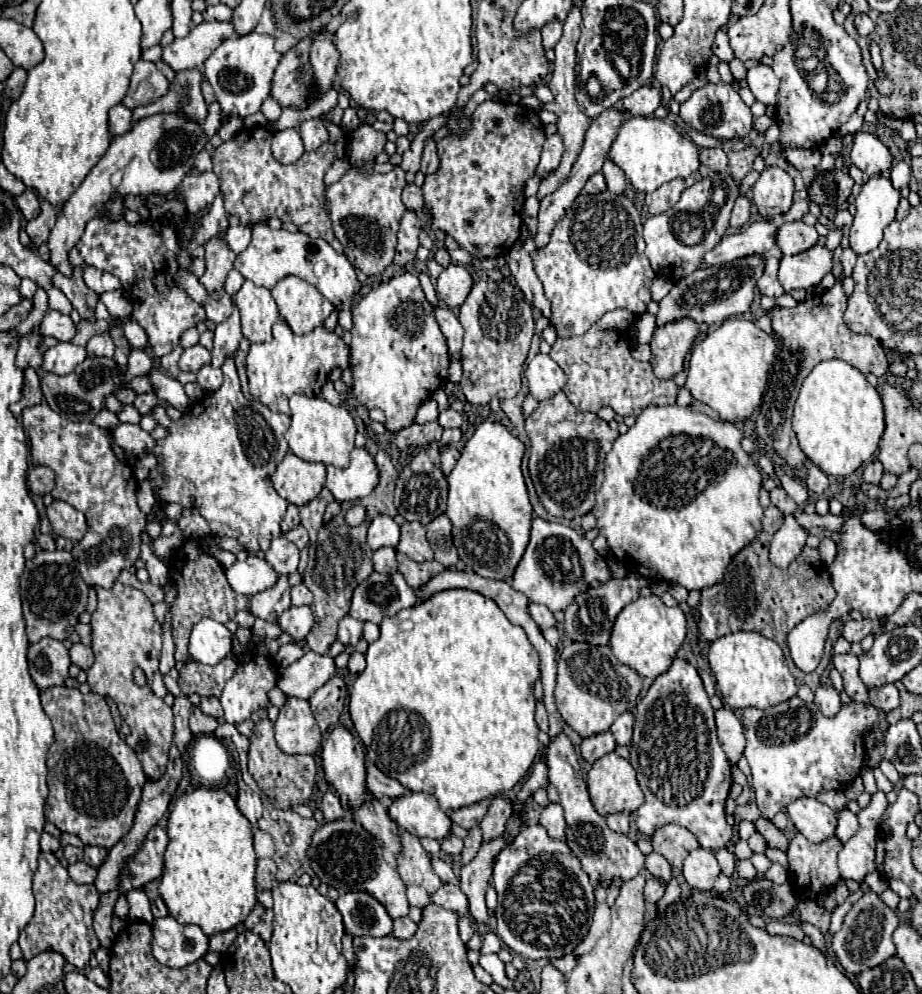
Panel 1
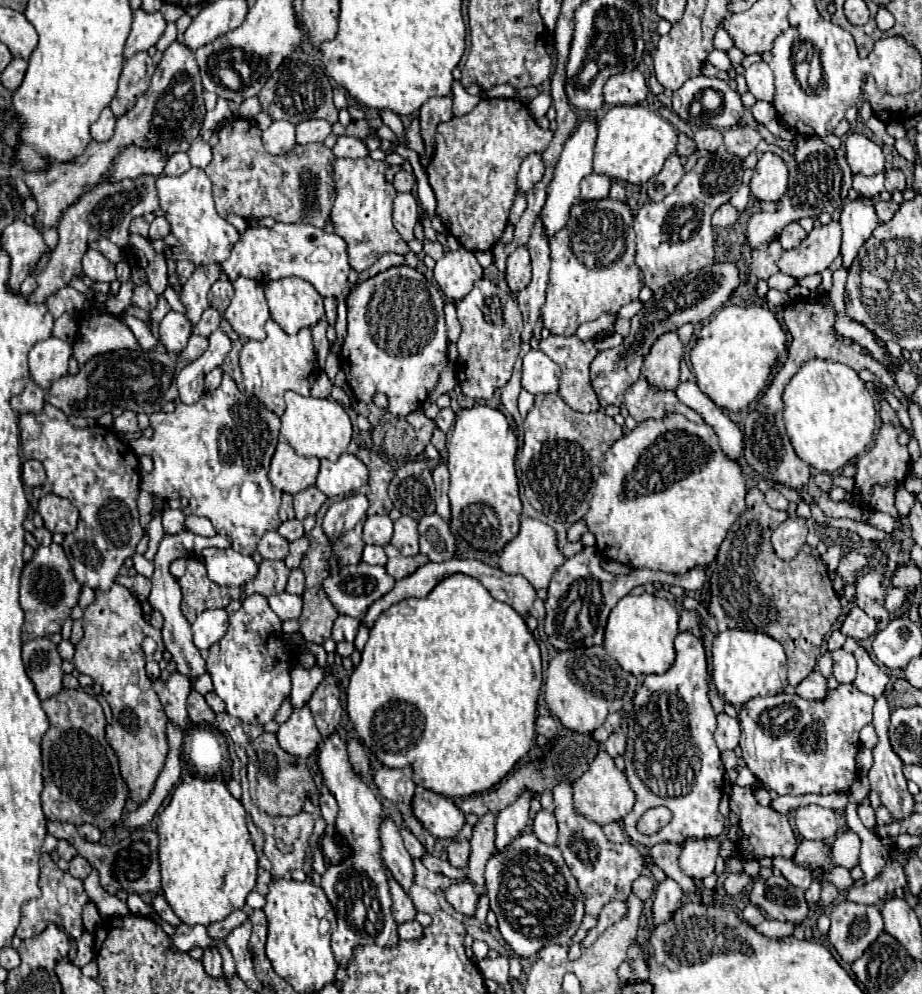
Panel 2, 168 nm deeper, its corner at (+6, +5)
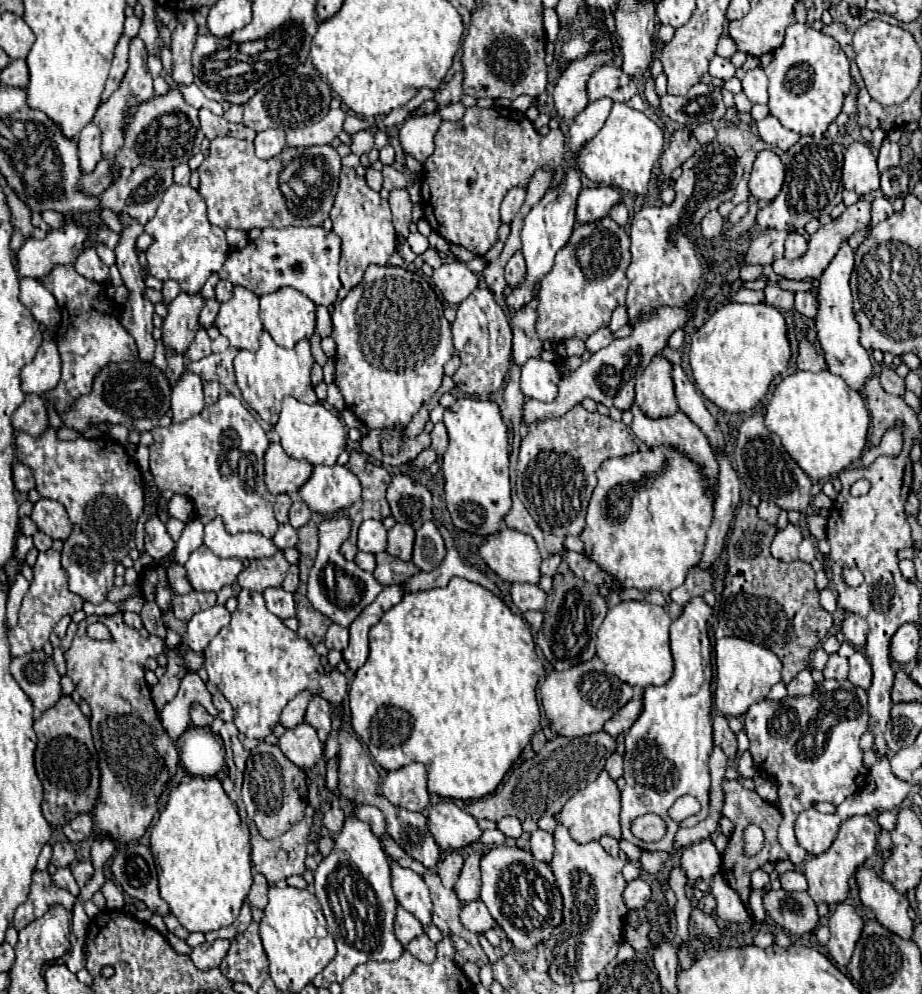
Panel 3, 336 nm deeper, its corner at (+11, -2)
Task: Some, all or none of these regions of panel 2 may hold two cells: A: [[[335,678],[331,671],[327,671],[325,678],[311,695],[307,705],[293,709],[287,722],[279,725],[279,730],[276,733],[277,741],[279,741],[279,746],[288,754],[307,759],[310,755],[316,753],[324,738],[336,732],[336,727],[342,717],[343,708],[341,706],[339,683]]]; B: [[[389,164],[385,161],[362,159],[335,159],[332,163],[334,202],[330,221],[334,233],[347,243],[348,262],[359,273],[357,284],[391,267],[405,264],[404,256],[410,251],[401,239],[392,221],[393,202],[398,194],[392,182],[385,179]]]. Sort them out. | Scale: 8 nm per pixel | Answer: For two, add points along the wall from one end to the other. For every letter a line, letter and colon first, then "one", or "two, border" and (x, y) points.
A: two, border (307, 704), (315, 727), (322, 739)
B: two, border (403, 256), (399, 253), (386, 251), (359, 273)

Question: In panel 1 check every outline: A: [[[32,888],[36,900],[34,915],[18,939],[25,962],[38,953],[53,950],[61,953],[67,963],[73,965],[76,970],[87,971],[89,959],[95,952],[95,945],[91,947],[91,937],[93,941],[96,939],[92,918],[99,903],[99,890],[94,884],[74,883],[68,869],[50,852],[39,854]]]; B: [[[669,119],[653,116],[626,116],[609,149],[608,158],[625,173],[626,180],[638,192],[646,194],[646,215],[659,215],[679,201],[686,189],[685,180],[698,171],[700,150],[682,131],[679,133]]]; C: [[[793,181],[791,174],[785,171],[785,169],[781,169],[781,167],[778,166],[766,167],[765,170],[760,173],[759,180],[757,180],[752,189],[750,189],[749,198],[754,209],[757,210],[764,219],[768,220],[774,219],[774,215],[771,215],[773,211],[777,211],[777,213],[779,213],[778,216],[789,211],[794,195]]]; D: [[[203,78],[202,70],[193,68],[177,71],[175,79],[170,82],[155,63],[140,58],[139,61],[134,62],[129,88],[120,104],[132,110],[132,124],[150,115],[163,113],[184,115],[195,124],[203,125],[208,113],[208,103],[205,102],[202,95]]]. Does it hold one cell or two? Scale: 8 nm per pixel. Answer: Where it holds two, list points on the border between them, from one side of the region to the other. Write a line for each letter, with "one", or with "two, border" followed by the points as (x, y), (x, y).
A: one
B: two, border (683, 179), (676, 177), (668, 180), (646, 194)
C: one
D: two, border (169, 81), (168, 89), (165, 93), (148, 103), (136, 106), (132, 110)

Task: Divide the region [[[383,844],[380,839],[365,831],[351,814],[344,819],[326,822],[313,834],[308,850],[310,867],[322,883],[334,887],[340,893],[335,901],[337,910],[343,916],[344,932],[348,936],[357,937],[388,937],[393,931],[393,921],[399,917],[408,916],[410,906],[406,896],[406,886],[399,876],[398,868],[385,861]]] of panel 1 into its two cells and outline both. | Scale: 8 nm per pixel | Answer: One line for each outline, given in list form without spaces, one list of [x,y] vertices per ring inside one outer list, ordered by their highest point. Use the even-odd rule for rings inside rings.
[[[351,814],[344,819],[326,822],[313,834],[308,850],[310,867],[322,883],[334,887],[340,894],[348,891],[367,891],[385,906],[393,920],[408,916],[410,906],[406,886],[399,876],[398,868],[385,861],[380,839],[365,831]]]
[[[351,890],[340,894],[335,905],[343,916],[344,932],[347,932],[348,936],[353,938],[391,936],[393,918],[385,906],[367,891]]]

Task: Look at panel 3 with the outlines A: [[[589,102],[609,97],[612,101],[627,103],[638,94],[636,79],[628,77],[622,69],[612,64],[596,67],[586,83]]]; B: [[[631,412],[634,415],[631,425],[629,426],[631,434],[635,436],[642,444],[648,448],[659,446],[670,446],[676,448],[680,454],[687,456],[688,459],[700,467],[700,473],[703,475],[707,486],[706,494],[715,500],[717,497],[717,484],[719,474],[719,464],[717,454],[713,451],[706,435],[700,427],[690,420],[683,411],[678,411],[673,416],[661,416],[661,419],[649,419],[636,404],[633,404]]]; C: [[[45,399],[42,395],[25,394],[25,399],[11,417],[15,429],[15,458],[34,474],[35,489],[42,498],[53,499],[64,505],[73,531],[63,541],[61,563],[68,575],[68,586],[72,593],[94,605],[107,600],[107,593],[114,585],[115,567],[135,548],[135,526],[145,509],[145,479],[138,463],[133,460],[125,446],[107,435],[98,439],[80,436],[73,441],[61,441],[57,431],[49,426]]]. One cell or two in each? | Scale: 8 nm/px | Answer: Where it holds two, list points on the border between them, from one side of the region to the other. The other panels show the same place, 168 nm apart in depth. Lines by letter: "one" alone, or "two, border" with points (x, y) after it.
A: one
B: one
C: two, border (49, 428), (39, 435), (29, 434), (22, 430), (16, 433)

